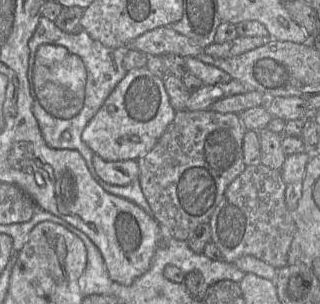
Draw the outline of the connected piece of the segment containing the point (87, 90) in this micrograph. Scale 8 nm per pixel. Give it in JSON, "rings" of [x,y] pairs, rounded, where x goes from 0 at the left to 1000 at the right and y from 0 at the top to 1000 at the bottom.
{"rings":[[[138,53],[125,56],[119,86],[100,122],[91,128],[88,155],[94,164],[88,266],[103,326],[100,362],[147,477],[169,490],[241,493],[263,520],[275,559],[294,592],[331,632],[397,655],[447,688],[463,707],[475,711],[475,691],[450,648],[434,592],[422,592],[391,612],[347,609],[322,595],[291,549],[294,500],[253,454],[269,411],[319,352],[363,280],[394,247],[397,234],[384,220],[384,191],[397,158],[334,155],[306,132],[284,125],[263,95],[238,112],[206,109],[184,95],[169,69],[159,69]]]}

